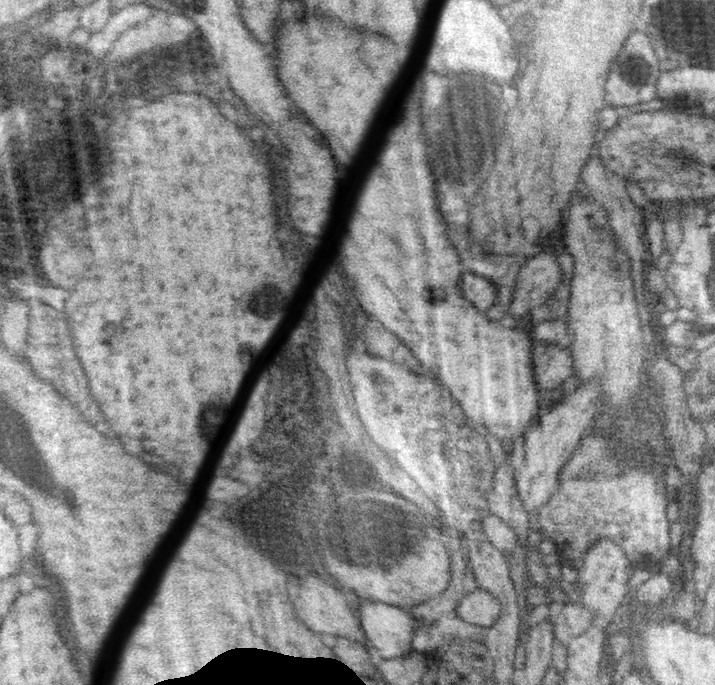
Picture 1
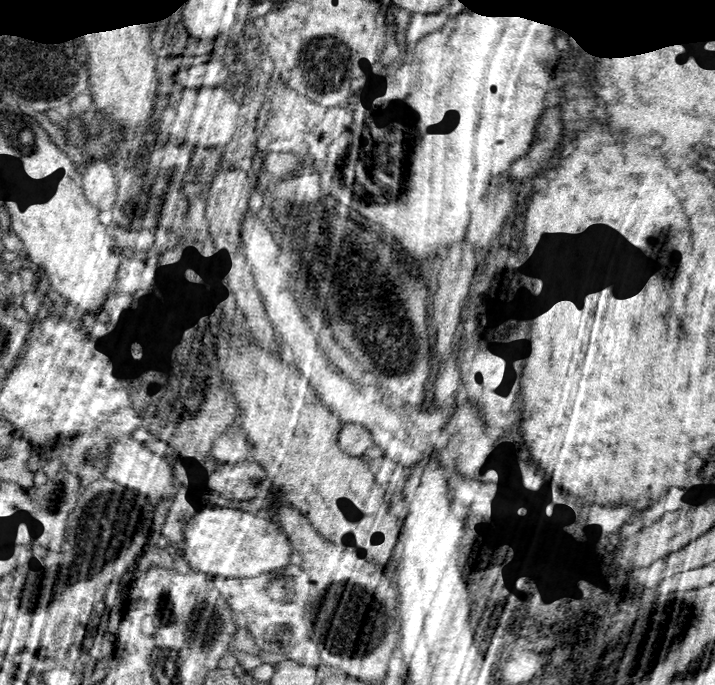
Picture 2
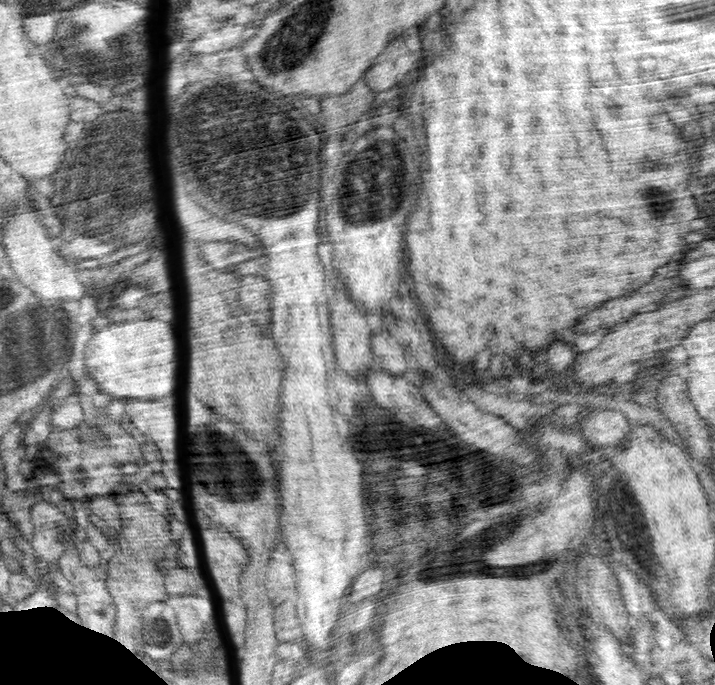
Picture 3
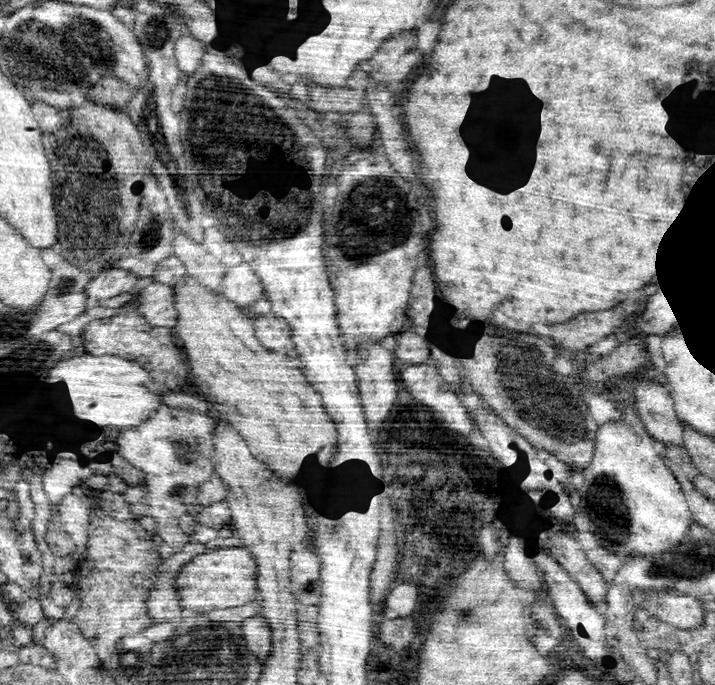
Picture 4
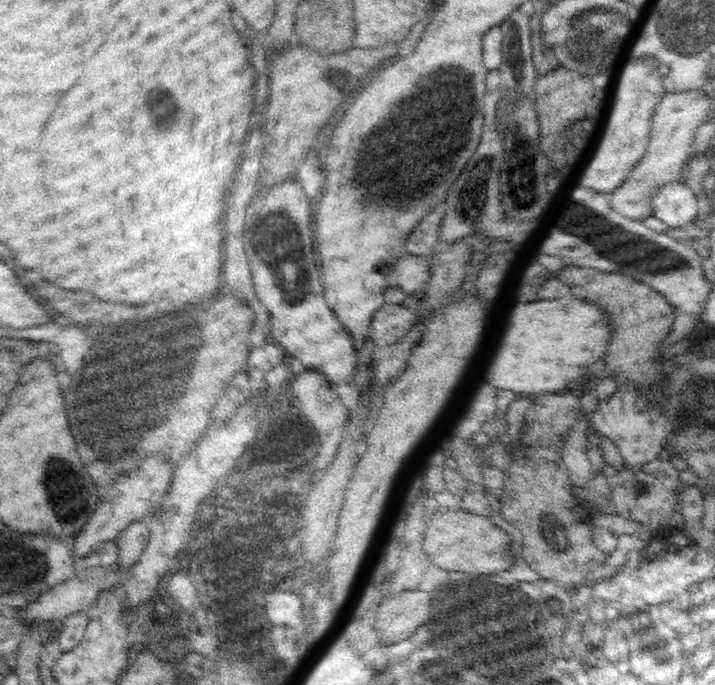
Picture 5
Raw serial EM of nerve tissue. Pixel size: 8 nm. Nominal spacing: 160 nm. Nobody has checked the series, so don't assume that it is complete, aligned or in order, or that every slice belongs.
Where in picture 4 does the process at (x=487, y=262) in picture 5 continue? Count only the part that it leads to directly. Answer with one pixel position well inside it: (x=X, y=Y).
(x=159, y=305)

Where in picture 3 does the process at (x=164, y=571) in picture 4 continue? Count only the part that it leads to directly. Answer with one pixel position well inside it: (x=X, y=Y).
(x=183, y=583)

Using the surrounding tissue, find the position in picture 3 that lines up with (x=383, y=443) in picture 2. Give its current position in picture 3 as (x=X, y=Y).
(x=253, y=268)

